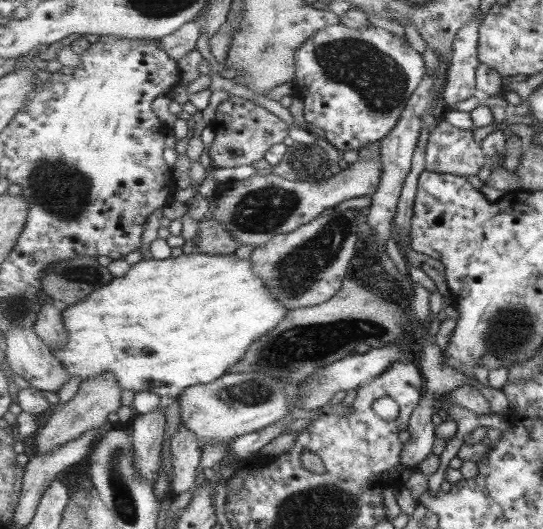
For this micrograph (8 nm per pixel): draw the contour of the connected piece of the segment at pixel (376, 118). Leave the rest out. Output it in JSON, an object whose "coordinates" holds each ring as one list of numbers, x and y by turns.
{"coordinates":[[343,23,317,32,296,55,296,86,294,95,304,101,305,120,324,131,326,140,340,153,361,150,383,140,400,122,401,115,413,96,413,91,423,76,421,54,405,36,399,39,387,30,369,26,356,29]]}

